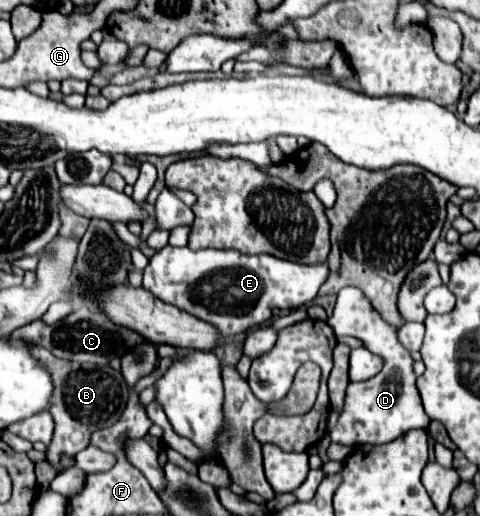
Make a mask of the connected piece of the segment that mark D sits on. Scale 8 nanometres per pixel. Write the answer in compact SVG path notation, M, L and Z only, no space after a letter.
M343 287L337 293L335 309L333 315L327 319L327 323L335 331L335 335L353 335L361 339L371 353L383 357L385 361L383 369L375 377L361 383L351 383L351 387L347 389L339 423L329 431L331 441L349 447L359 443L379 445L379 443L389 443L411 429L427 429L431 419L427 417L421 405L421 397L415 387L413 357L397 337L399 329L387 323L381 317L381 313L373 309L369 299L357 287Z

